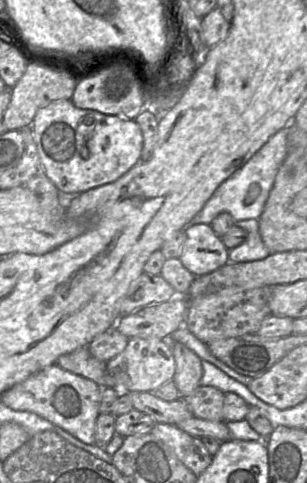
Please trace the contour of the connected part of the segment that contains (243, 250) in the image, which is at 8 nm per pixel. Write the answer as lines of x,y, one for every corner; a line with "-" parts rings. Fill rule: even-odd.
258,219
236,221
236,225
244,229
247,236
241,245
228,250
229,262
263,260
271,255
271,252
262,241

